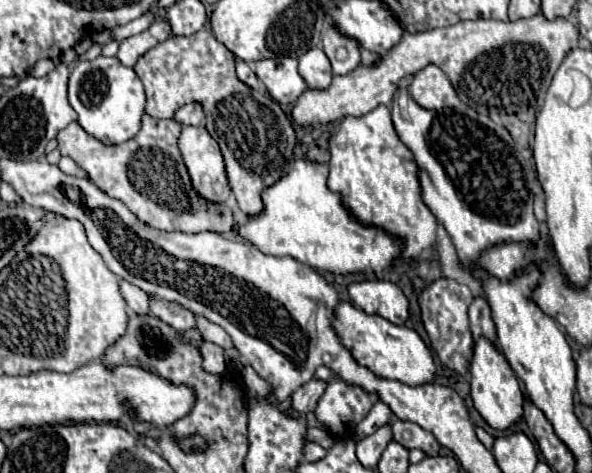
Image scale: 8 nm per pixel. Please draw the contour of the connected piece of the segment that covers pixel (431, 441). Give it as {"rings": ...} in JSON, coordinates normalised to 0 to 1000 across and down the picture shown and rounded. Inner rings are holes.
{"rings":[[[664,884],[660,913],[664,913],[667,934],[681,939],[691,951],[698,951],[698,947],[715,951],[718,964],[738,964],[745,951],[745,939],[735,930],[735,922],[728,922],[728,913],[715,909],[711,901],[704,901],[698,892],[681,892],[674,884]]]}

